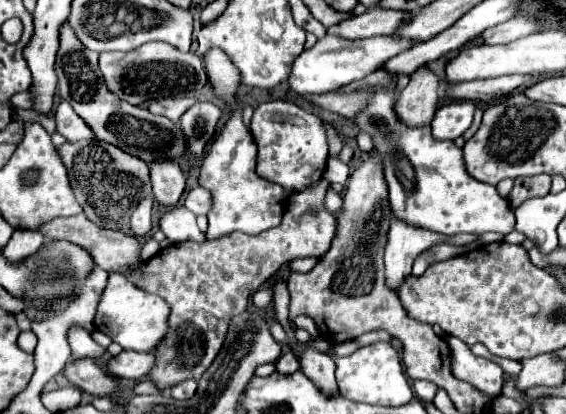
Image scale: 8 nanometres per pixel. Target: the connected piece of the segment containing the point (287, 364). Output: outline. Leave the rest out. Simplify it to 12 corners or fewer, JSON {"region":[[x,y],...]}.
{"region":[[283,353],[275,363],[277,373],[295,373],[299,369],[293,353]]}

